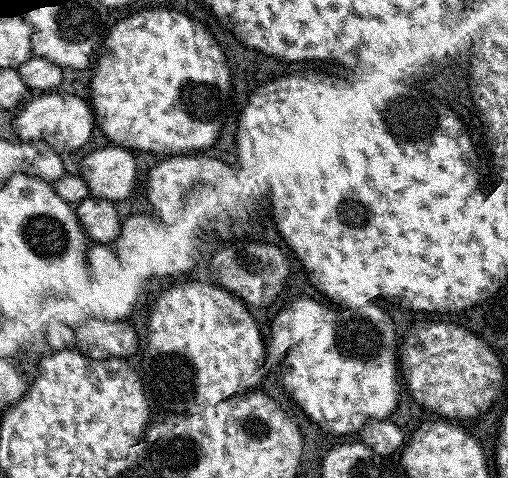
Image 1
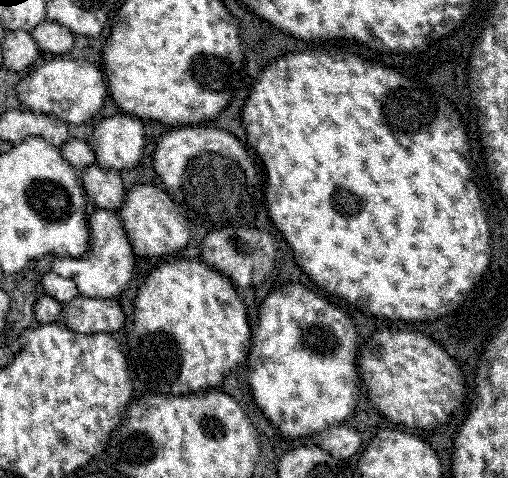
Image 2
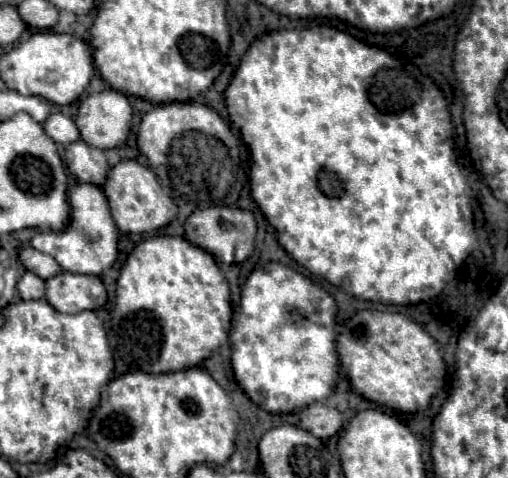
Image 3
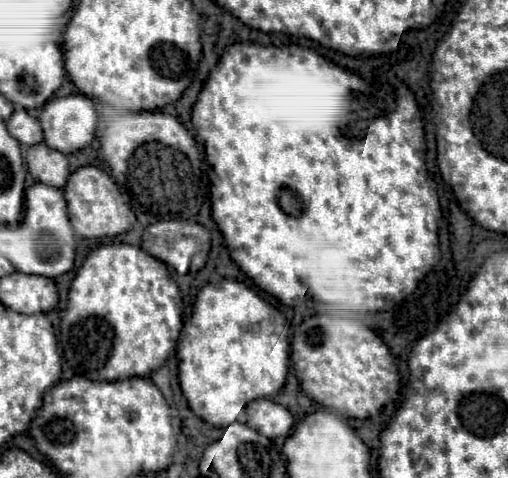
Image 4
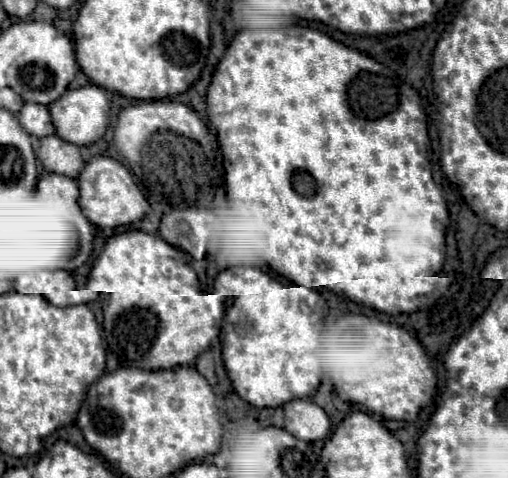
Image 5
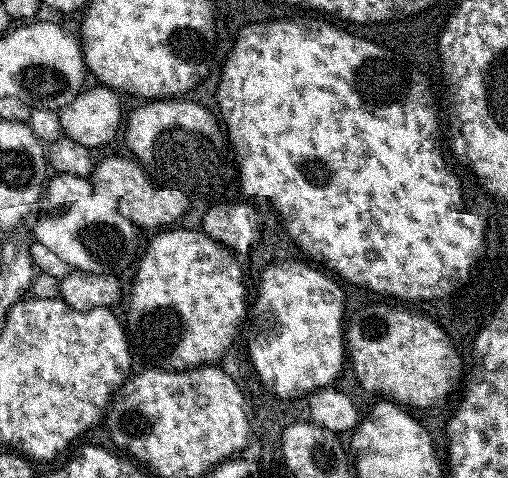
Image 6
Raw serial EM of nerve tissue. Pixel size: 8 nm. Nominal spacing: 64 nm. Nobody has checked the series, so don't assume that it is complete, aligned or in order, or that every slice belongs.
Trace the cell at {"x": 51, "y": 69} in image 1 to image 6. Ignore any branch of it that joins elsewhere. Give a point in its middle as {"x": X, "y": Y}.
{"x": 21, "y": 5}

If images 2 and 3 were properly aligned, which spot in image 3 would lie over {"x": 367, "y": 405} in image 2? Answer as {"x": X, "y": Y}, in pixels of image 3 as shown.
{"x": 347, "y": 388}

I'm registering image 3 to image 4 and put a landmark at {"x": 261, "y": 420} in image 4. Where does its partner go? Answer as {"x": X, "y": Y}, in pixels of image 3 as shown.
{"x": 312, "y": 419}

